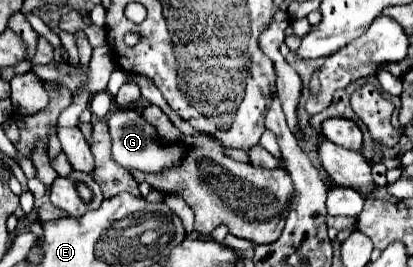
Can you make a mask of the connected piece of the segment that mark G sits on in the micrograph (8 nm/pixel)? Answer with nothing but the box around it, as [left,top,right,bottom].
[106,109,188,173]

